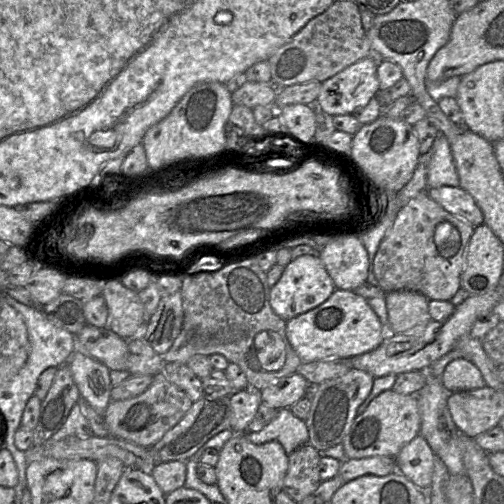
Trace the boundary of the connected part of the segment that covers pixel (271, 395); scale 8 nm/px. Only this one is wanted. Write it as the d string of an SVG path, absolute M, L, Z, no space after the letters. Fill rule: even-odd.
M299 373L278 379L259 391L262 403L275 409L290 408L309 394L309 382Z

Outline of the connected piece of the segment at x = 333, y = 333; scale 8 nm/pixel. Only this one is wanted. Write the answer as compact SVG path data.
M340 289L318 307L288 320L286 336L302 362L352 358L376 349L384 340L382 324L367 299Z

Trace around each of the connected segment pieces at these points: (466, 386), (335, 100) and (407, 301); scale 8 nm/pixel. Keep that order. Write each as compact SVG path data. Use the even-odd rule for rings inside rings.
M465 358L454 359L448 363L442 376L442 384L448 393L470 391L486 386L479 369Z
M368 56L323 81L317 105L332 116L361 111L380 91L377 76L379 62Z
M399 290L386 293L386 308L389 326L393 333L400 334L421 324L430 322L429 299L423 294Z

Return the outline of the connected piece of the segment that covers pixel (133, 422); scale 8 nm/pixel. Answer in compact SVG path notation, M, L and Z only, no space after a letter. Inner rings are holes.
M160 372L154 375L150 387L142 394L126 400L111 400L104 412L104 417L111 436L150 448L160 441L165 433L172 429L185 416L193 403L183 390L169 382L165 375Z

